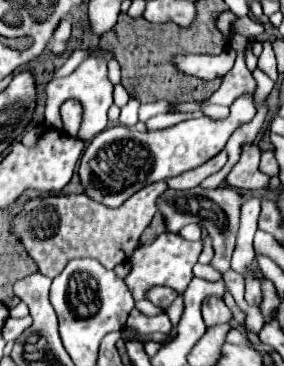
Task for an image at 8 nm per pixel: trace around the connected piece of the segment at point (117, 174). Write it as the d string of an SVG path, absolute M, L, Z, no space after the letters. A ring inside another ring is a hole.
M239 97L231 105L231 113L227 119L213 121L209 125L209 117L197 117L175 125L173 129L163 131L137 131L129 127L111 127L101 131L85 149L81 159L79 175L85 187L85 193L103 205L117 207L127 201L135 191L141 187L163 181L167 177L181 175L189 169L195 169L215 157L219 151L225 149L225 143L233 135L235 129L249 123L255 117L255 107L249 97Z

